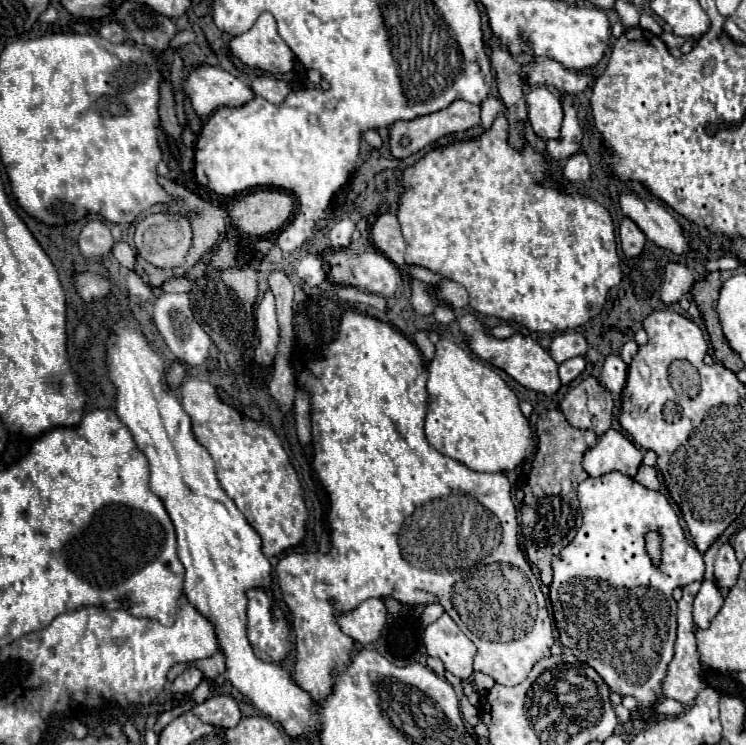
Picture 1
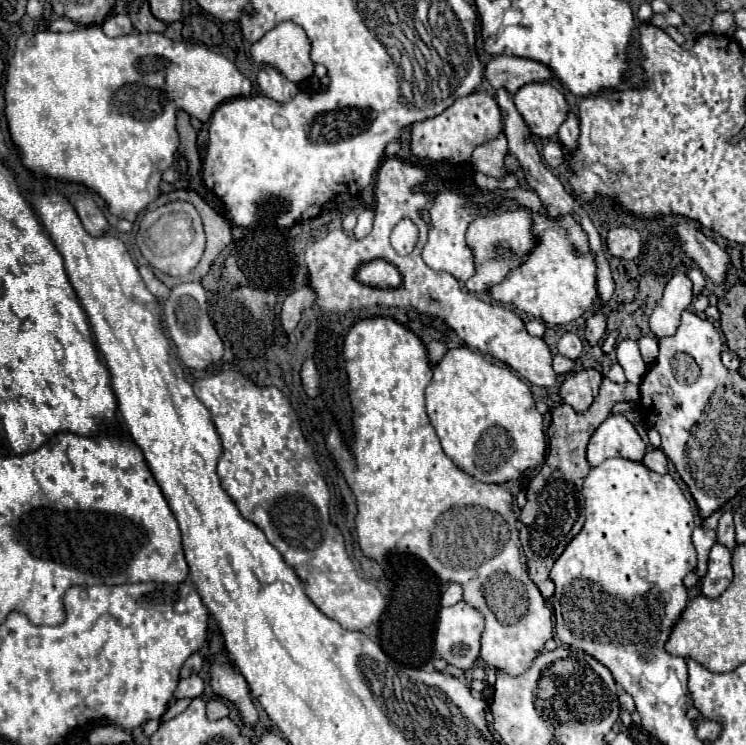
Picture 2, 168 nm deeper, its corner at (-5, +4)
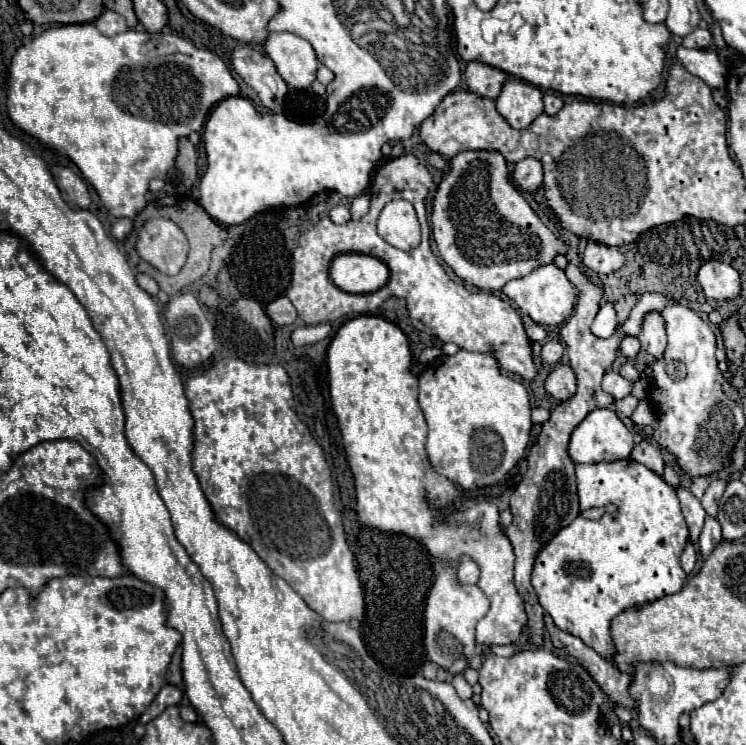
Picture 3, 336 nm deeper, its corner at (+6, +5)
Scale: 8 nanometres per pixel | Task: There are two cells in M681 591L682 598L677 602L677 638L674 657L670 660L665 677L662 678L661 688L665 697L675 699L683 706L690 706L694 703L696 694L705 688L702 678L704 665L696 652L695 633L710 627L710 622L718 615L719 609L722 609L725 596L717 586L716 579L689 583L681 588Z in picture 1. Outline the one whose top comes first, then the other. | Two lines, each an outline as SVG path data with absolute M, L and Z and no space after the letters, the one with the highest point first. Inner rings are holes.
M716 579L703 580L693 602L692 620L694 634L710 627L710 622L718 615L725 599Z
M701 582L689 583L681 588L682 598L677 602L677 638L675 641L674 657L670 660L669 668L662 678L661 688L665 697L675 699L683 706L690 706L694 703L696 694L698 694L705 684L703 682L702 674L704 665L697 654L696 636L693 632L692 610L694 598L700 590Z

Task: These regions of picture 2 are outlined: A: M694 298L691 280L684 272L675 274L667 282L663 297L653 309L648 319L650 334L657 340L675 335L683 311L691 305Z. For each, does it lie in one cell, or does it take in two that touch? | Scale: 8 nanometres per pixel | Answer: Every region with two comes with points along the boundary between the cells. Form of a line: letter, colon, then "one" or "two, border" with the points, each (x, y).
A: one

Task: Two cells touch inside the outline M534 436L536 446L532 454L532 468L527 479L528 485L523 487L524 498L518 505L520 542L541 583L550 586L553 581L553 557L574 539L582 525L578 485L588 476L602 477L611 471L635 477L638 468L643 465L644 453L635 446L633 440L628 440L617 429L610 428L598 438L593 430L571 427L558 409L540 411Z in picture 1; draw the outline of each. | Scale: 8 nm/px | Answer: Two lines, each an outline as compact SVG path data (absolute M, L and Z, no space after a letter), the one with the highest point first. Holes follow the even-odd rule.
M558 409L540 411L534 436L536 446L532 454L532 468L528 485L523 487L524 498L518 505L520 542L541 583L550 586L553 581L553 557L574 539L582 525L577 487L589 476L582 468L582 460L585 453L596 446L598 436L593 430L571 427Z
M610 428L598 438L595 447L589 449L582 460L582 468L590 477L602 477L611 471L619 471L626 477L635 477L642 466L643 451L617 429Z

